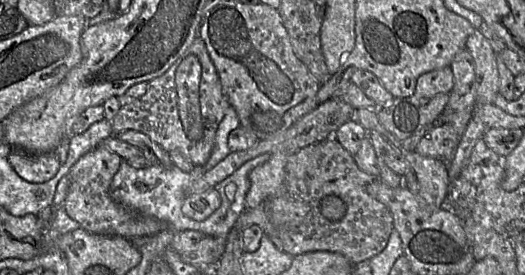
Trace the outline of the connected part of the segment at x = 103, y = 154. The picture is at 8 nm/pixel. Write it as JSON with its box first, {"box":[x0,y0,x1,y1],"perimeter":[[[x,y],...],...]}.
{"box":[63,145,169,242],"perimeter":[[[98,145],[84,154],[69,170],[69,189],[63,203],[68,216],[79,223],[87,232],[120,236],[132,242],[135,238],[149,237],[169,229],[169,224],[155,217],[146,216],[134,211],[120,202],[114,200],[111,194],[111,185],[115,174],[118,172],[122,158]]]}

